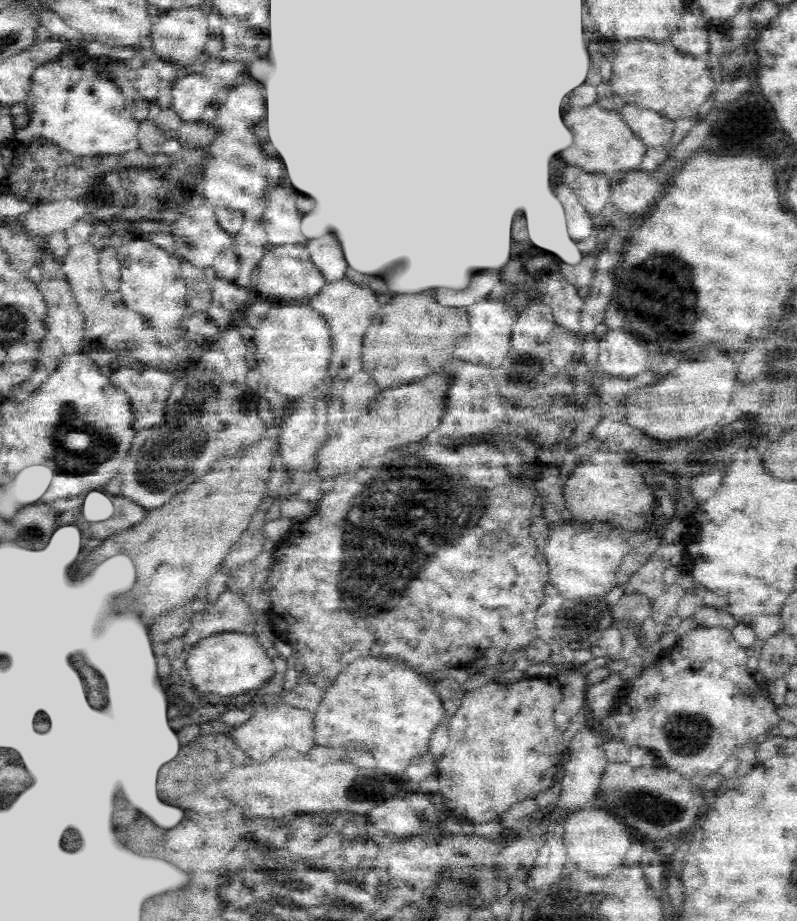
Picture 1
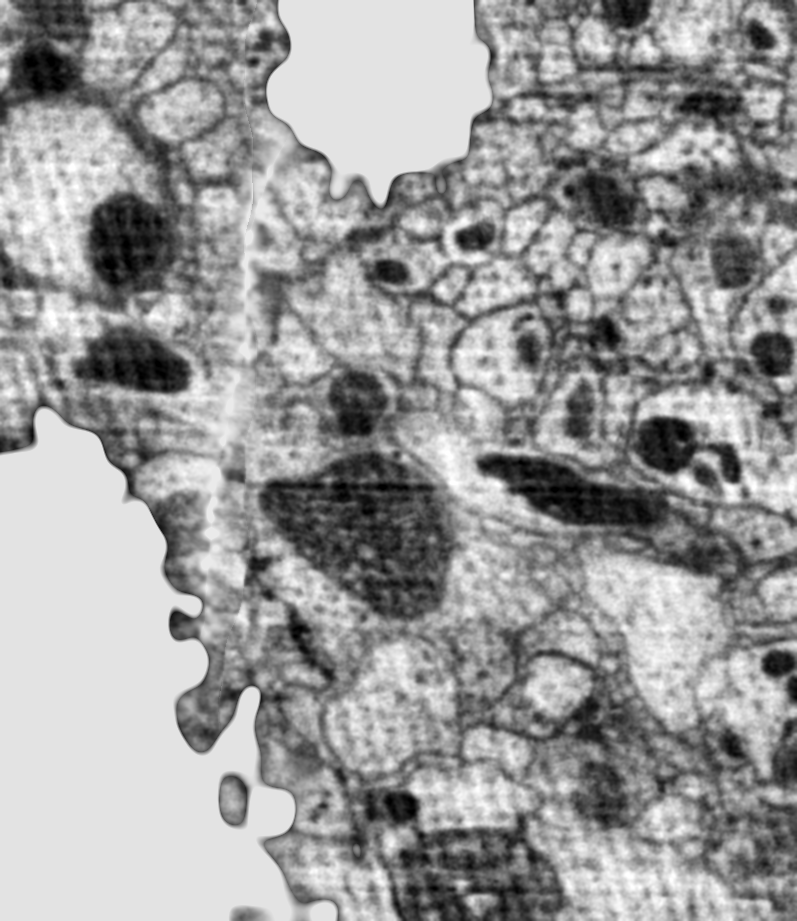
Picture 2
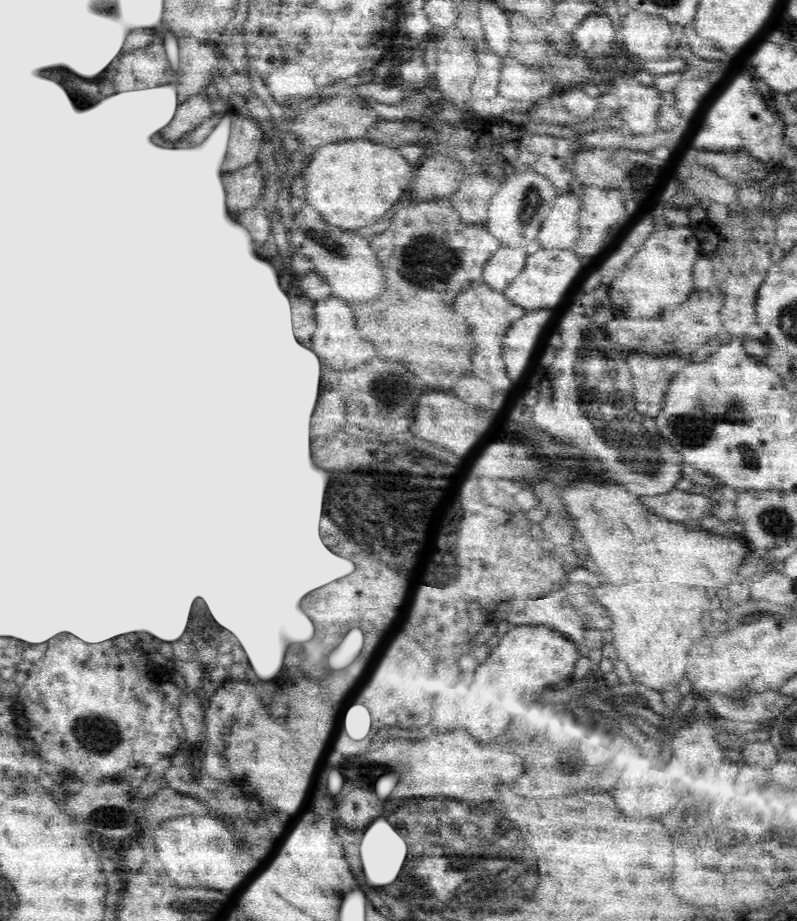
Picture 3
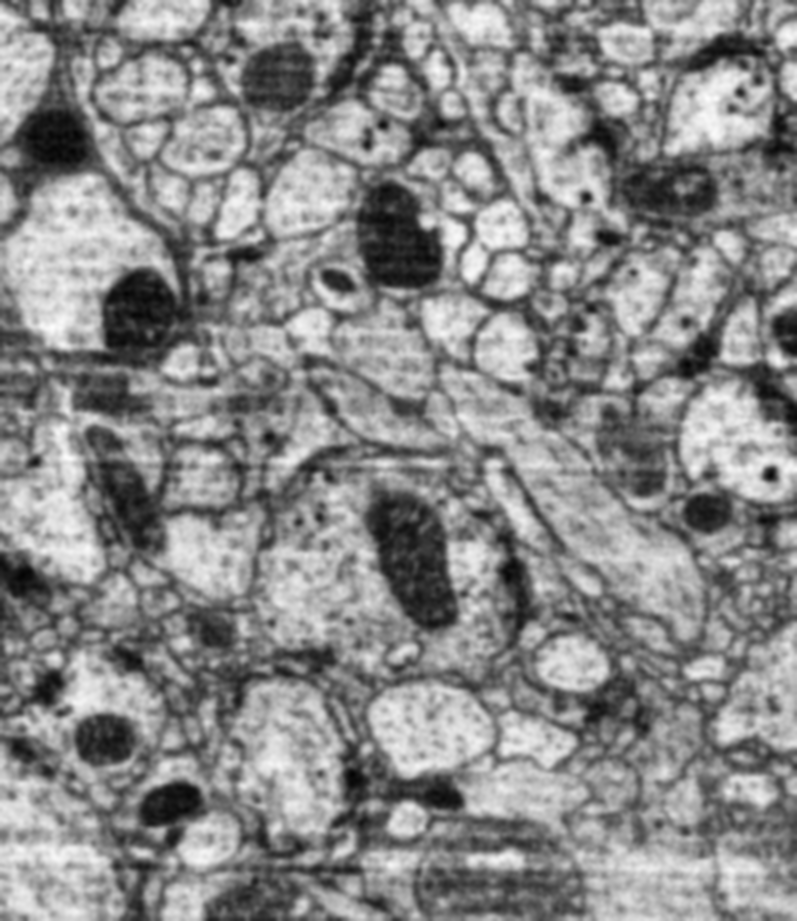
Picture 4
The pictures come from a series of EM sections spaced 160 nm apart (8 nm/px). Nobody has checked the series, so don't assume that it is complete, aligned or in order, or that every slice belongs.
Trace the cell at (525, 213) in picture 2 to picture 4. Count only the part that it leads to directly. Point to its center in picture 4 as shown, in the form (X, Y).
(501, 224)

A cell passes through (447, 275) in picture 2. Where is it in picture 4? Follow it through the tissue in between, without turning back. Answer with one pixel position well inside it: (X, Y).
(473, 259)

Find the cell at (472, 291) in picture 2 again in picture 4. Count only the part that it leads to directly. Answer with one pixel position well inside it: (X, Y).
(511, 276)

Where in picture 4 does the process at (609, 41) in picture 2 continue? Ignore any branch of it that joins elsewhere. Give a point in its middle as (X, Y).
(630, 44)

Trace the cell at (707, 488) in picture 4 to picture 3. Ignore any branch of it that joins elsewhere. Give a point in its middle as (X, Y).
(673, 506)

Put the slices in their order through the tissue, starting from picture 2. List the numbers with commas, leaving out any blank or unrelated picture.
2, 3, 1, 4

